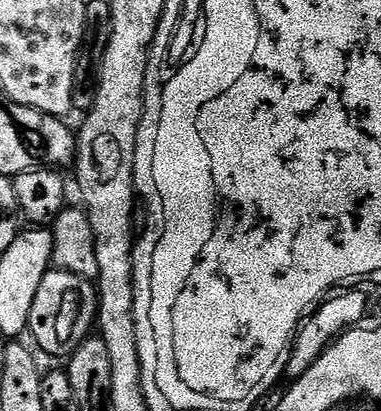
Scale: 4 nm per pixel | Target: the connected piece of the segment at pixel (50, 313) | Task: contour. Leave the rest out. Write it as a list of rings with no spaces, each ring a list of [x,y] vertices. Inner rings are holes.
[[[52,268],[41,279],[33,311],[29,315],[29,337],[38,348],[58,359],[70,358],[75,348],[92,336],[99,315],[99,291],[94,280],[73,275],[64,269]]]

